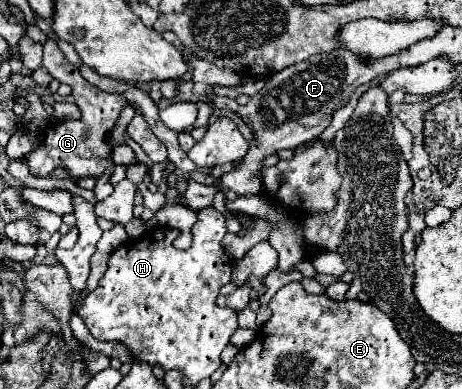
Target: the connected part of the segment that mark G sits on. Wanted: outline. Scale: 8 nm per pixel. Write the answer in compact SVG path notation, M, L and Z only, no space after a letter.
M94 85L92 87L92 101L100 101L92 107L92 113L84 113L82 119L78 121L60 121L60 123L52 123L46 133L44 133L44 141L40 143L38 149L30 151L24 161L30 167L30 173L36 177L48 177L56 167L64 165L72 171L72 177L100 177L108 165L112 165L112 151L110 145L106 143L106 137L110 133L110 129L114 127L120 111L128 105L128 101L124 99L124 95L116 95L116 93L106 93L100 91Z

